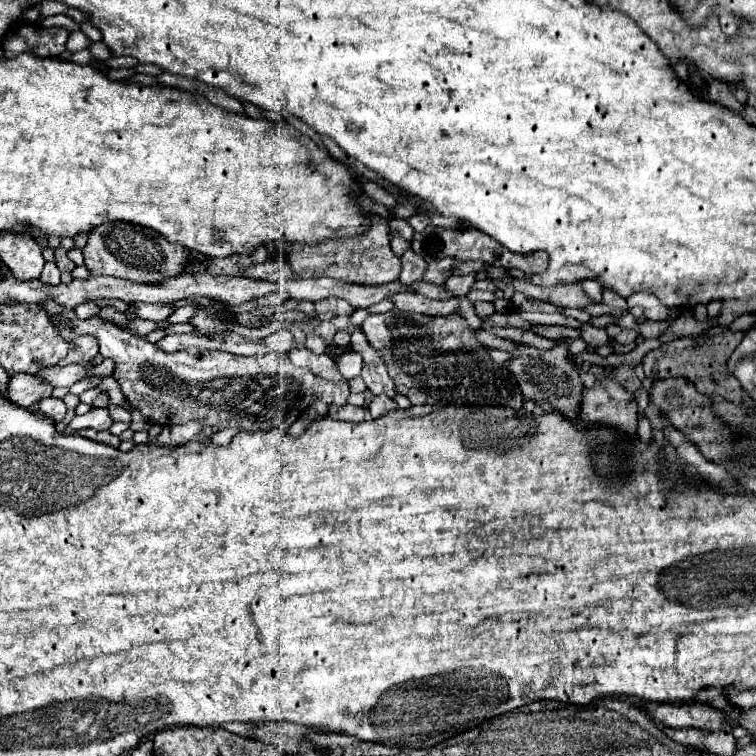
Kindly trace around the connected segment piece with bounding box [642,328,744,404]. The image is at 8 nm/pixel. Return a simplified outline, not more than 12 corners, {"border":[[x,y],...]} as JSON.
{"border":[[744,332],[672,340],[642,358],[650,380],[682,376],[740,404],[726,362]]}

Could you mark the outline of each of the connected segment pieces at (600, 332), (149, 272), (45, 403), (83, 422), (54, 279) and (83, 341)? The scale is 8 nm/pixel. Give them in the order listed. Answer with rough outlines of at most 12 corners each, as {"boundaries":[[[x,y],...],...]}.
{"boundaries":[[[582,326],[586,344],[599,348],[613,344],[605,329]],[[140,224],[90,230],[94,274],[158,282],[182,272],[186,248]],[[60,398],[40,400],[40,412],[60,422],[66,404]],[[92,408],[68,426],[108,430],[114,420],[108,408]],[[46,262],[40,280],[56,286],[60,282],[60,268],[56,262]],[[93,336],[71,342],[68,355],[58,365],[88,362],[99,353]]]}

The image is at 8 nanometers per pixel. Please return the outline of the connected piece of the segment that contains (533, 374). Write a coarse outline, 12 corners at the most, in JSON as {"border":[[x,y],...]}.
{"border":[[570,338],[516,344],[506,362],[520,392],[578,420],[584,384]]}

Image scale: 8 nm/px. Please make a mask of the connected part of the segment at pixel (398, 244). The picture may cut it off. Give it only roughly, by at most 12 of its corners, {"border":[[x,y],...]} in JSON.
{"border":[[397,234],[390,238],[394,254],[400,257],[411,243]]}

